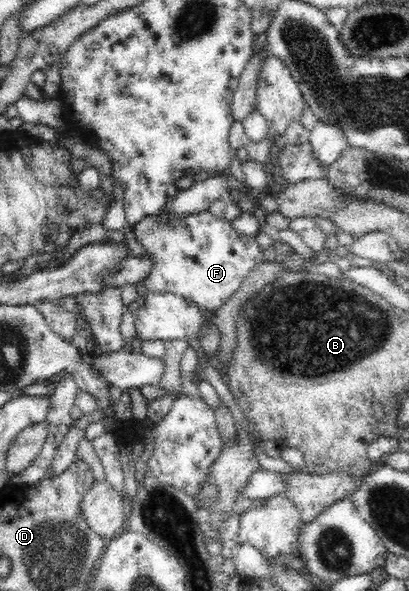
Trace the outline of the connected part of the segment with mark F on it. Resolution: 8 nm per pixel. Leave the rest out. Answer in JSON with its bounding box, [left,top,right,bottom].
[132,210,264,311]

